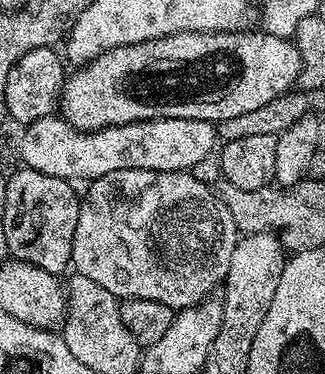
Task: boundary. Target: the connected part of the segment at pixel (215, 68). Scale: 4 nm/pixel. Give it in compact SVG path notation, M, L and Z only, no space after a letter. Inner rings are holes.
M263 30L247 32L179 32L173 36L158 36L154 40L143 40L140 44L127 44L112 48L87 64L77 67L76 73L65 79L58 97L58 112L67 123L81 132L97 132L100 128L109 128L118 124L129 124L138 120L165 120L166 118L190 118L191 120L211 120L219 122L238 118L238 114L247 114L250 110L258 110L258 106L266 106L274 98L283 96L299 81L300 50L291 39L283 40Z

